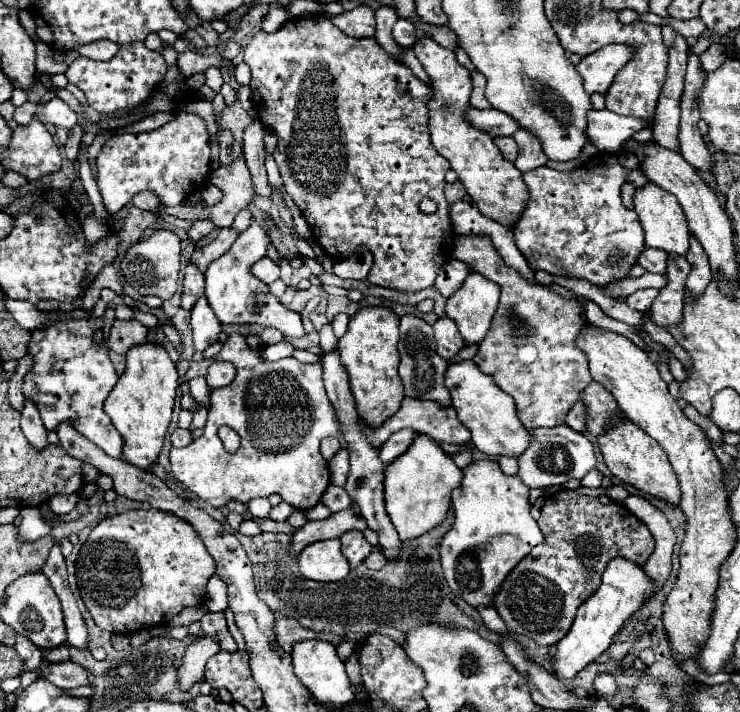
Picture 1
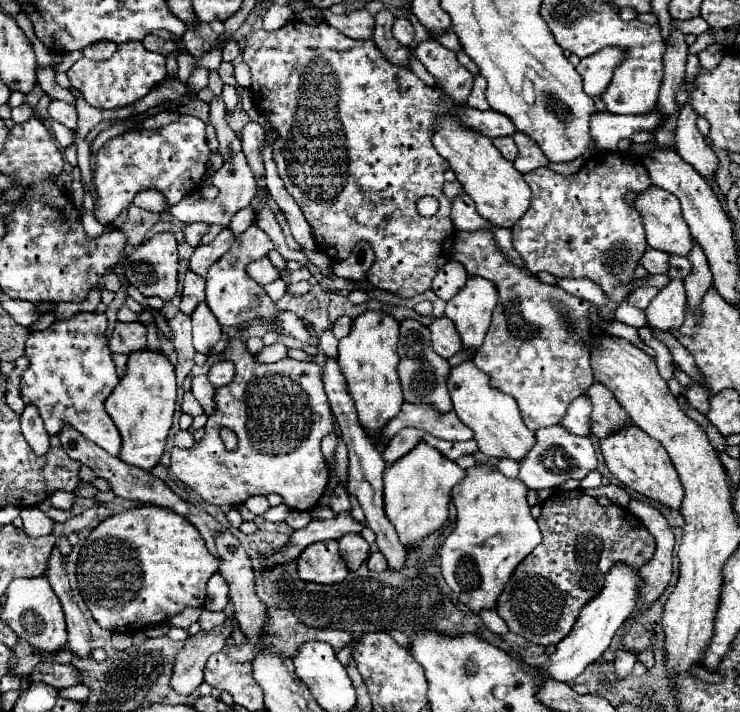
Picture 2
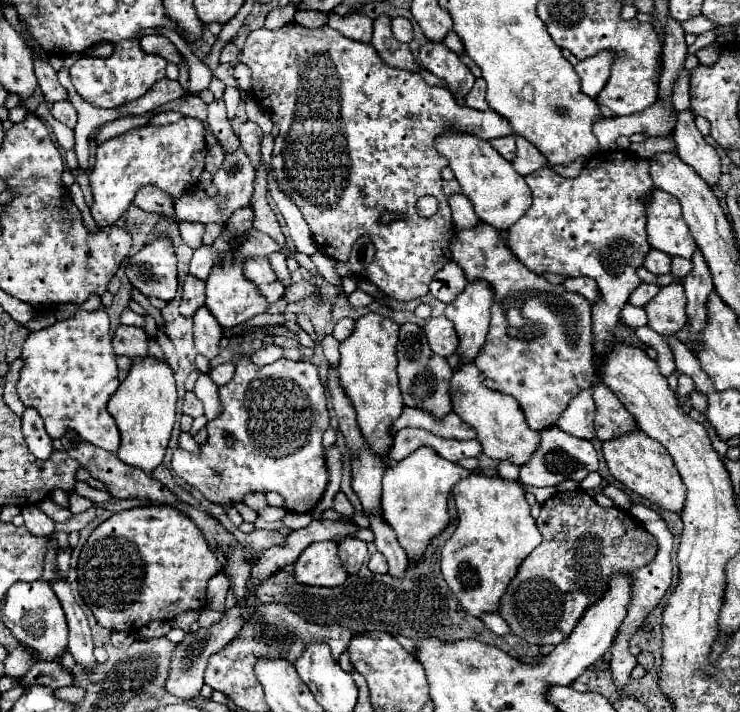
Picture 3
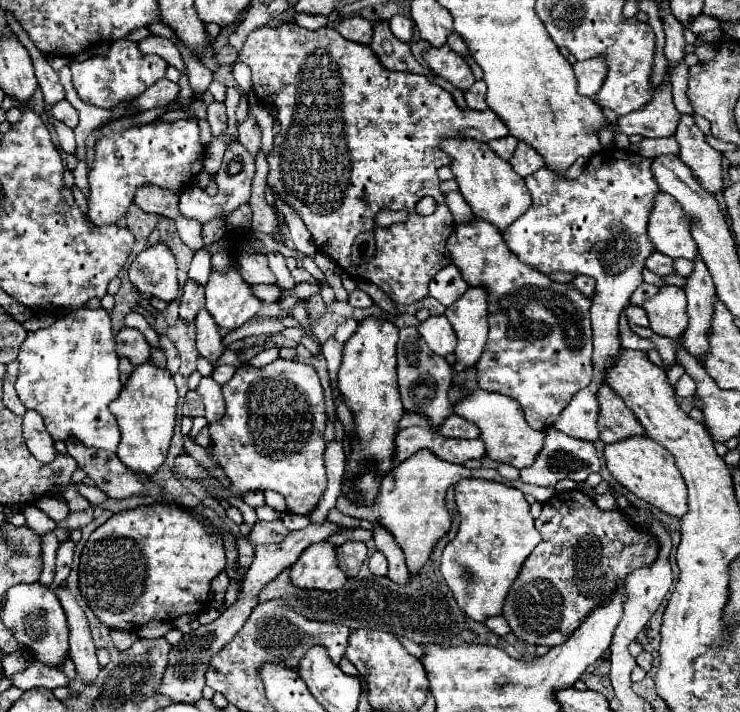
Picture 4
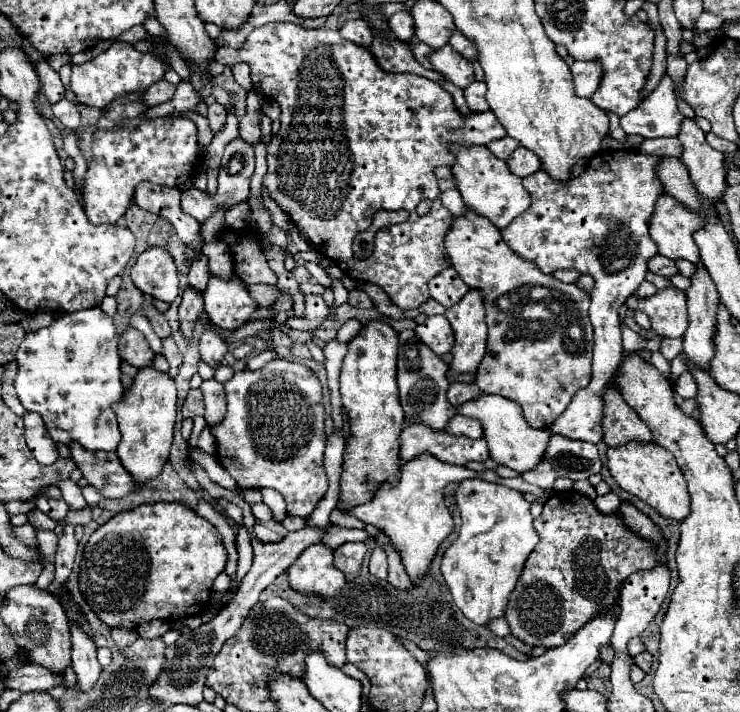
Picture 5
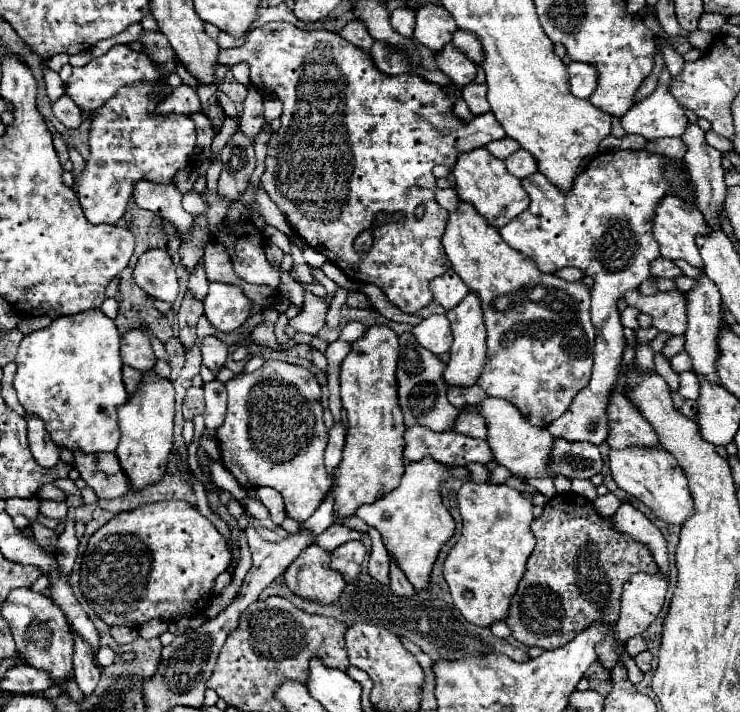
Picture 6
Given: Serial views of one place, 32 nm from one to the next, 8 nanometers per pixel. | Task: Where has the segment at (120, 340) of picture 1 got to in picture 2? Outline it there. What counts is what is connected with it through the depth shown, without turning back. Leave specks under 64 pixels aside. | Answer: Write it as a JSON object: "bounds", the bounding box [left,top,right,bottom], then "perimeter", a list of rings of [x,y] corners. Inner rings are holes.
{"bounds":[110,322,146,354],"perimeter":[[[116,322],[110,342],[110,350],[116,354],[130,354],[146,346],[146,326],[140,322]]]}

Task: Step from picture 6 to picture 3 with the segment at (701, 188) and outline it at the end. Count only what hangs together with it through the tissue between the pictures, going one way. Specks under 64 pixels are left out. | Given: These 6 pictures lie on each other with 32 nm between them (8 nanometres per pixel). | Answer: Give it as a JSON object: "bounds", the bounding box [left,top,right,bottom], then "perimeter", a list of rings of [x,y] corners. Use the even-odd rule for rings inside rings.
{"bounds":[672,110,720,186],"perimeter":[[[684,110],[678,114],[672,138],[682,162],[692,166],[706,180],[706,184],[716,186],[720,176],[720,158],[716,150],[706,144],[704,136],[696,128],[692,110]]]}

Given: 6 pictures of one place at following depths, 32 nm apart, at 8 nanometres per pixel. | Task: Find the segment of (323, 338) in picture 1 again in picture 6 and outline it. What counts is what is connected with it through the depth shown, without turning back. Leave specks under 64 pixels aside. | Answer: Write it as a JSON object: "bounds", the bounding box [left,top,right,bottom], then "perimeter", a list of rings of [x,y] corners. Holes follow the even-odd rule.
{"bounds":[326,342,350,422],"perimeter":[[[330,342],[326,348],[326,358],[328,358],[328,390],[330,390],[330,412],[334,416],[334,422],[342,420],[342,402],[340,402],[340,364],[350,352],[350,342]]]}

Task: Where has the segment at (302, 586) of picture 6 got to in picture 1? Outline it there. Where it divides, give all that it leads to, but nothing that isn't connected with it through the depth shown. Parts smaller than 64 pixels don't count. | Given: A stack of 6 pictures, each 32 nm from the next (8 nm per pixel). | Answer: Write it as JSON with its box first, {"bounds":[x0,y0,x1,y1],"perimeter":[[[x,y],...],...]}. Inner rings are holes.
{"bounds":[300,540,350,582],"perimeter":[[[340,540],[314,542],[300,552],[300,572],[318,582],[336,582],[350,572],[348,558],[340,550]]]}

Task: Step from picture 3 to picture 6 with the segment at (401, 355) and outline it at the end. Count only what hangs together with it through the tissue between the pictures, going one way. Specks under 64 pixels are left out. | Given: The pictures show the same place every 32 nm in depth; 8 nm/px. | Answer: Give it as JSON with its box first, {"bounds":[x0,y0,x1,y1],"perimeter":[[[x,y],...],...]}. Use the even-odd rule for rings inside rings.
{"bounds":[398,332,460,432],"perimeter":[[[404,332],[400,336],[400,358],[398,358],[398,398],[400,408],[404,412],[406,426],[428,426],[434,432],[450,430],[454,424],[454,418],[460,414],[458,408],[454,408],[448,398],[446,390],[448,384],[444,380],[446,364],[432,352],[428,352],[424,346],[420,346],[412,332]],[[412,368],[418,368],[418,372],[412,372]]]}

